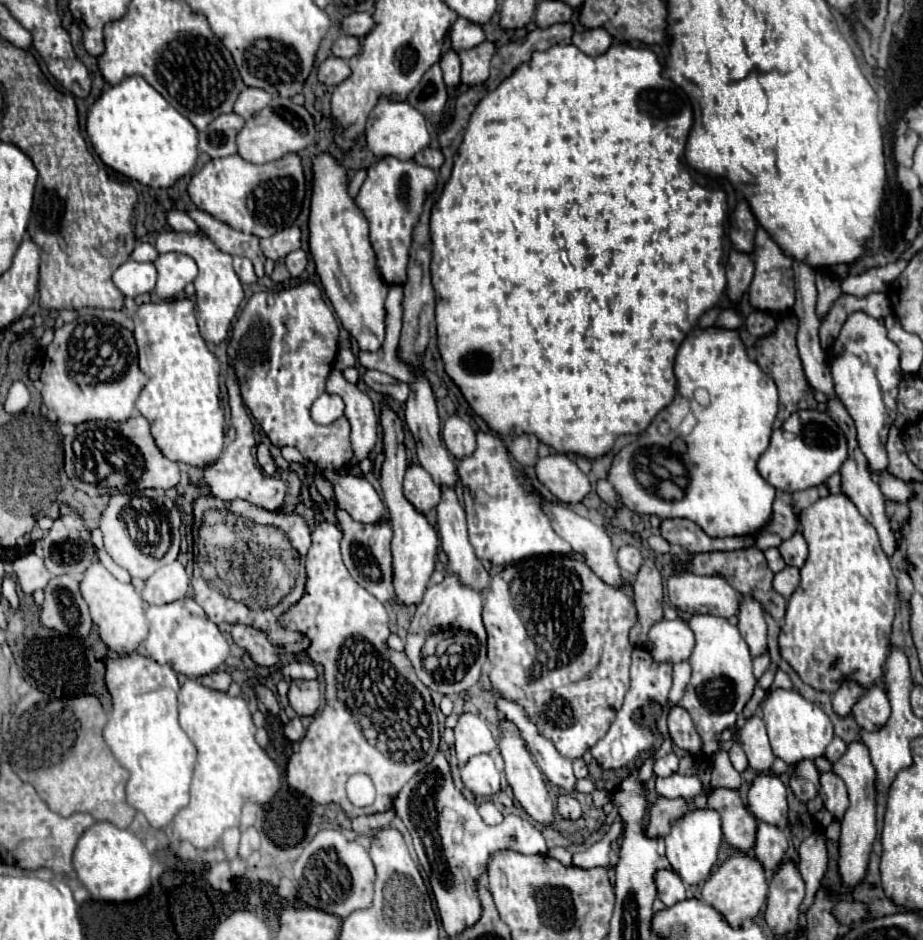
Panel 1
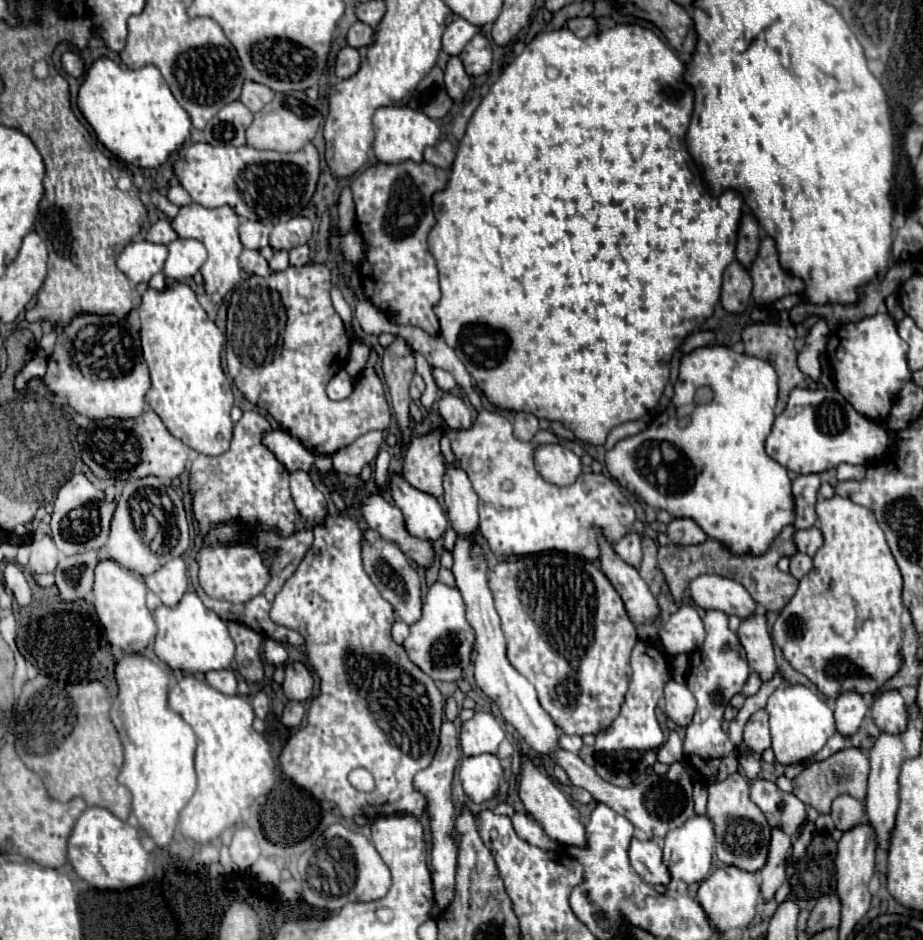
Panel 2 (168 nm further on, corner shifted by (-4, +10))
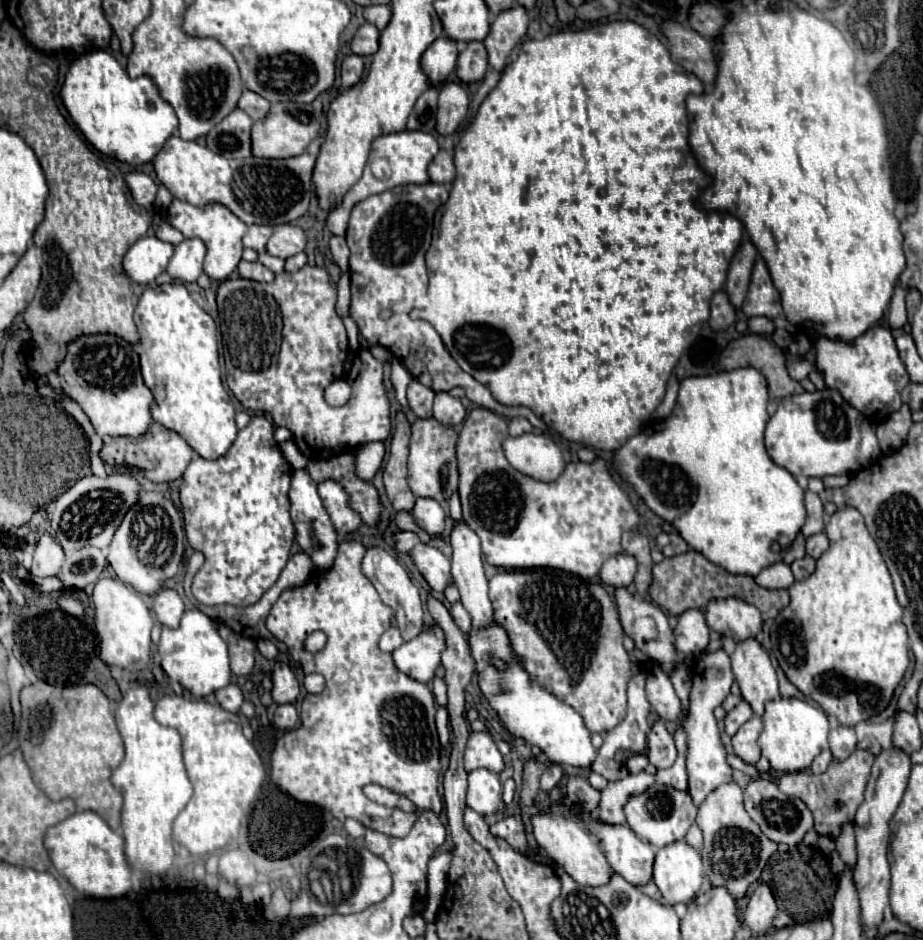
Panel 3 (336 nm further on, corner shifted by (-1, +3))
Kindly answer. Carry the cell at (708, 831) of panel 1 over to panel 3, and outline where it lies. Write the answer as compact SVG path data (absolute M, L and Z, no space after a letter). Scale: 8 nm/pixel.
M676 841L662 847L654 861L654 883L666 903L688 903L696 897L702 885L700 853L686 841Z

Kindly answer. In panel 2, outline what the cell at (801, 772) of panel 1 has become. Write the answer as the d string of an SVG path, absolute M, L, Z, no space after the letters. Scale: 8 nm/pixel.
M845 748L823 762L809 764L799 776L793 778L793 794L807 806L817 808L821 814L829 814L831 802L837 794L851 794L857 800L863 800L867 794L867 774L869 760L859 748Z

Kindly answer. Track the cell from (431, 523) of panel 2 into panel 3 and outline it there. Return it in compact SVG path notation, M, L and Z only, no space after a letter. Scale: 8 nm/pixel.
M416 499L416 507L412 511L412 517L432 537L436 537L436 535L440 535L444 531L446 515L444 515L440 503L434 501L434 499L426 499L426 501Z

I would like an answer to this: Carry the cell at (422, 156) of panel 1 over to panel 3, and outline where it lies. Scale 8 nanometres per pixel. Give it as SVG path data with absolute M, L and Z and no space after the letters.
M442 149L436 155L436 159L430 163L428 173L430 173L430 181L434 181L434 183L444 183L444 185L452 183L454 175L456 175L456 169L454 169L454 163L452 163L452 155Z

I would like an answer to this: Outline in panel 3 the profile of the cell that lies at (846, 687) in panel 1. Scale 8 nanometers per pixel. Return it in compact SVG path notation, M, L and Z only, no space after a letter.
M838 727L830 731L830 751L836 761L844 761L856 749L856 735L852 727Z

